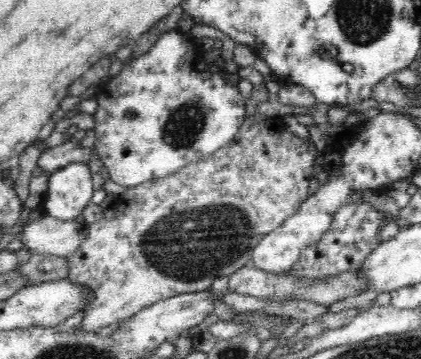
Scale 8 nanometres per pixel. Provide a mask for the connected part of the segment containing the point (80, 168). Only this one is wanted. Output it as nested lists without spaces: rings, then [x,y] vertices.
[[[69,163],[50,174],[42,211],[58,221],[73,221],[93,195],[88,163]]]

